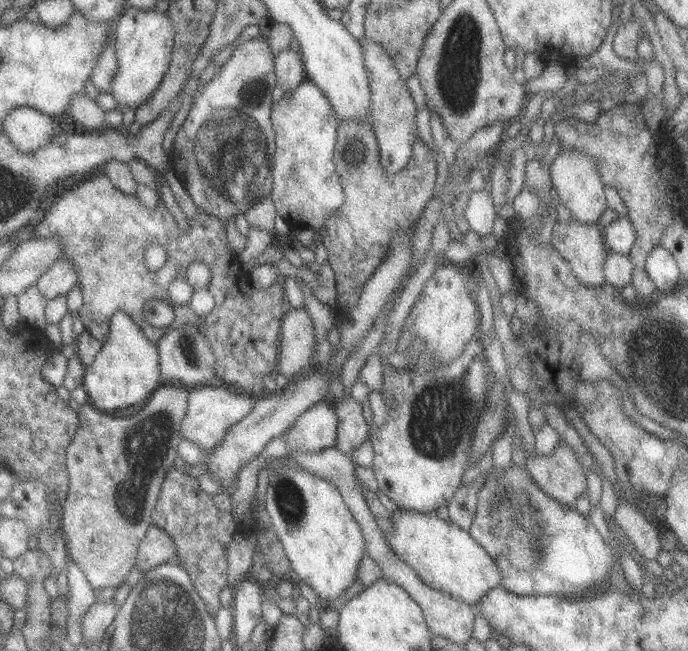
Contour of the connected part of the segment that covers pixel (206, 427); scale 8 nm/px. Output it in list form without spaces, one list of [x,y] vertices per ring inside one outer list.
[[[200,386],[189,389],[187,393],[187,405],[185,405],[185,417],[179,424],[179,436],[183,440],[189,440],[191,444],[199,446],[201,451],[209,452],[219,441],[223,441],[223,433],[232,425],[243,419],[253,409],[254,396],[240,394],[235,395],[222,387]]]

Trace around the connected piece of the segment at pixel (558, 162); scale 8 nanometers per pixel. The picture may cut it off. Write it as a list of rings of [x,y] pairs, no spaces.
[[[561,150],[552,160],[548,175],[550,184],[561,201],[561,206],[569,212],[572,219],[581,224],[593,225],[606,209],[603,195],[604,184],[599,180],[598,172],[590,156],[582,154],[580,150]]]

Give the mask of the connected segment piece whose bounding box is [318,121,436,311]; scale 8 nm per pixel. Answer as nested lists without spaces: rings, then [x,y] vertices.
[[[338,121],[336,126],[336,143],[332,156],[336,173],[343,193],[342,204],[336,211],[329,213],[318,233],[318,240],[326,250],[326,262],[330,264],[336,280],[335,306],[341,311],[350,311],[359,300],[363,285],[371,273],[386,258],[390,247],[390,234],[404,231],[415,222],[423,212],[425,204],[435,194],[436,162],[432,152],[421,141],[412,144],[409,162],[393,175],[380,171],[380,160],[377,158],[377,145],[374,132],[369,126],[356,126],[354,121]]]

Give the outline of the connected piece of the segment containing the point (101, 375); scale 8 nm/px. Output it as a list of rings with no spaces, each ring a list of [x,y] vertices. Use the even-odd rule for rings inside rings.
[[[122,312],[111,315],[108,322],[108,335],[96,352],[90,365],[84,367],[82,386],[87,394],[87,403],[99,412],[125,408],[150,397],[151,393],[162,385],[158,369],[158,350],[156,343],[146,339],[138,324]]]

